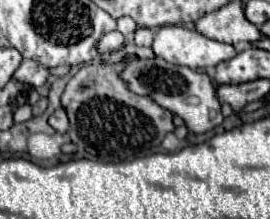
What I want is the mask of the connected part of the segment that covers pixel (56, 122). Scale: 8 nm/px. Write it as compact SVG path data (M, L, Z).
M63 108L57 109L48 119L49 125L58 131L58 133L66 133L69 129L69 119Z

